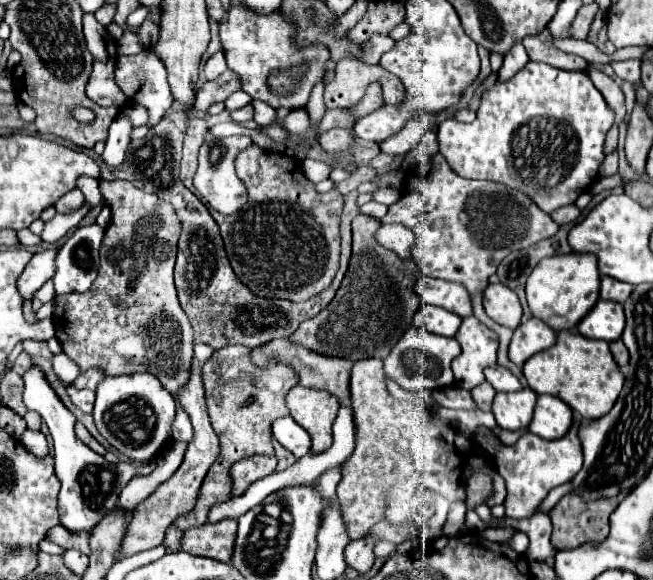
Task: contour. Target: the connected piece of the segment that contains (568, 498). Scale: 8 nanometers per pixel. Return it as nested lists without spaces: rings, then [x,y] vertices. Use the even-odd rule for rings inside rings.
[[[569,493],[565,495],[549,513],[553,521],[553,535],[551,535],[551,545],[561,551],[561,549],[575,549],[587,541],[603,541],[609,531],[609,515],[615,511],[619,501],[625,497],[625,493],[619,493],[615,499],[603,499],[603,501],[583,501],[577,495]]]

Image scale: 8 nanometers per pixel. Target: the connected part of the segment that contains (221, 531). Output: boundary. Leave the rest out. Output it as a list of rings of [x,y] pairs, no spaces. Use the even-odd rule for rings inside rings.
[[[223,519],[213,525],[195,527],[183,535],[183,551],[231,563],[237,539],[237,521]]]

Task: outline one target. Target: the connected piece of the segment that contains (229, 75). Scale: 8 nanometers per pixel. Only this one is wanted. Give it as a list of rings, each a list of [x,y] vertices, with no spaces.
[[[225,71],[217,79],[205,81],[195,95],[194,107],[199,111],[207,111],[213,103],[225,101],[237,89],[239,89],[239,77],[233,71]]]

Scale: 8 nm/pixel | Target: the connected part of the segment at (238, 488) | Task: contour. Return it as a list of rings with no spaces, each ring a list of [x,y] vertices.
[[[263,455],[247,457],[247,459],[239,461],[239,463],[235,463],[231,467],[231,477],[233,477],[233,491],[231,493],[233,495],[245,493],[245,489],[253,481],[257,481],[257,479],[273,473],[275,471],[275,465],[277,465],[277,459],[275,457],[263,457]]]

